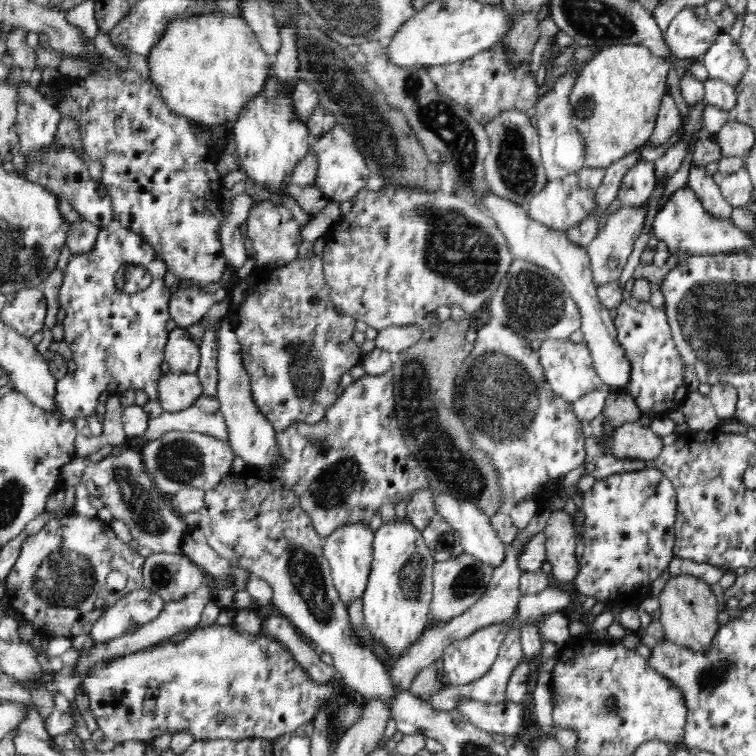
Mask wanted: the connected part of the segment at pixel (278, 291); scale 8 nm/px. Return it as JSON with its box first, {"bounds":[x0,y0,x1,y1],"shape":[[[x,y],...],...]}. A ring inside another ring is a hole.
{"bounds":[228,251,364,432],"shape":[[[317,251],[312,256],[296,258],[278,270],[274,268],[272,272],[250,276],[238,286],[232,284],[230,288],[228,318],[239,338],[252,398],[276,432],[287,429],[295,422],[316,424],[322,421],[324,413],[342,394],[343,388],[338,387],[340,377],[349,372],[354,364],[359,364],[358,360],[364,354],[361,346],[352,340],[356,319],[348,315],[336,316],[334,312],[335,306],[328,296],[323,270],[322,257]],[[313,298],[317,301],[315,305],[311,303]]]}

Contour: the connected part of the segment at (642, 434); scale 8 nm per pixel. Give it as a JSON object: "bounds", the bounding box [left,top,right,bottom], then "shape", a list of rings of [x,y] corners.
{"bounds":[598,422,663,461],"shape":[[[640,422],[626,423],[598,441],[598,450],[620,459],[654,461],[661,456],[663,439]]]}

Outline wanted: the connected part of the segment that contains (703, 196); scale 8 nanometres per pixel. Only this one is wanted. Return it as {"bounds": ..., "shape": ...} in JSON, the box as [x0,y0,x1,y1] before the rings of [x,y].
{"bounds":[687,165,733,219],"shape":[[[691,165],[687,184],[714,218],[730,219],[733,206],[722,196],[719,185],[712,179],[712,175],[706,173],[705,167]]]}

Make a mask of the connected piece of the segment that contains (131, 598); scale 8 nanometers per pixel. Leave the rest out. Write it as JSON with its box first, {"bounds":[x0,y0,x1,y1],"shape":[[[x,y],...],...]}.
{"bounds":[91,588,164,643],"shape":[[[140,588],[119,597],[102,613],[91,628],[94,643],[105,643],[123,634],[133,633],[161,613],[164,601],[160,596]]]}

